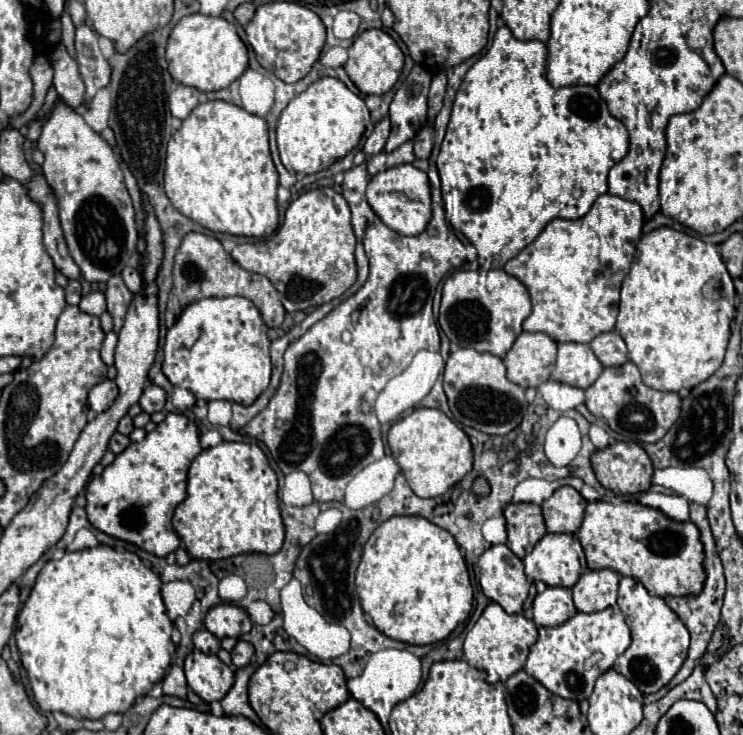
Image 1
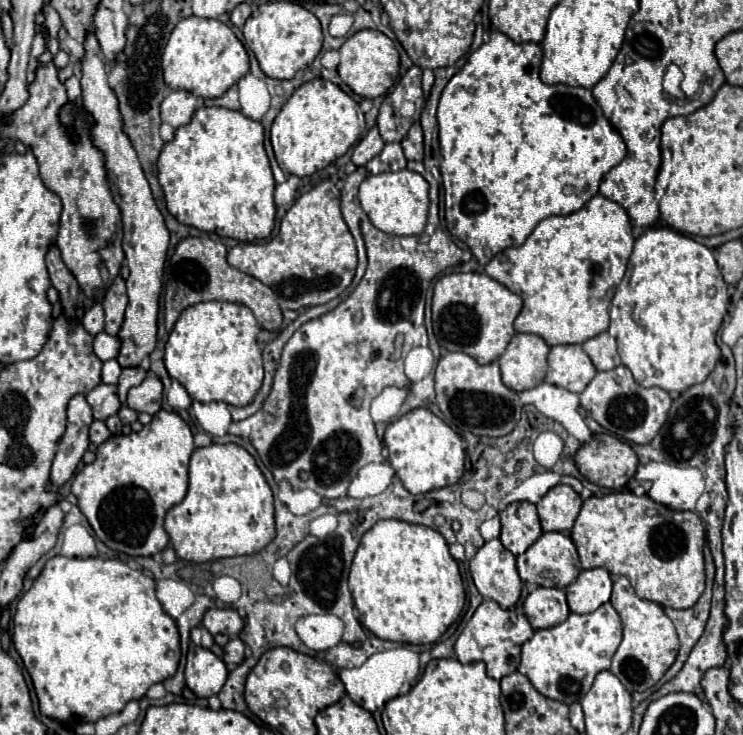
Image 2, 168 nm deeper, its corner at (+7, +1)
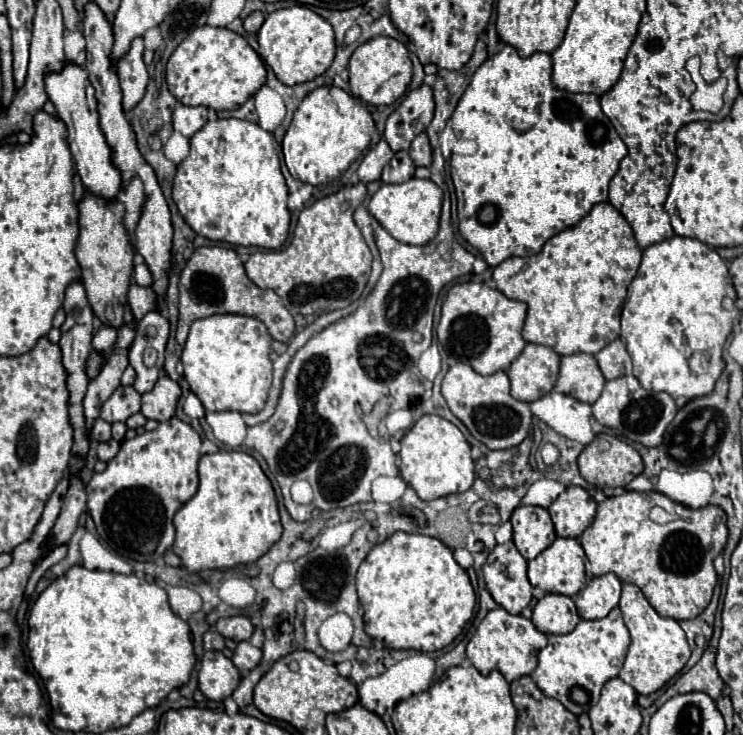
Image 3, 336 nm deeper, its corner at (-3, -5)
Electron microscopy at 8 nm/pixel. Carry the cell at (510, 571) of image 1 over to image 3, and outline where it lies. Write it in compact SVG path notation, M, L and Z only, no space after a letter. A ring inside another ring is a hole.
M514 542L498 544L482 566L488 592L510 614L520 614L532 600L532 584L526 576L526 560Z

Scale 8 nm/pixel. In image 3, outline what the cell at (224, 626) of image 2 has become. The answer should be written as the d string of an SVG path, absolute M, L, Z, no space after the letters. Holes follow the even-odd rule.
M232 616L232 618L220 618L216 622L216 630L224 638L230 638L234 642L244 642L252 636L254 626L252 626L250 618L246 618L246 616Z

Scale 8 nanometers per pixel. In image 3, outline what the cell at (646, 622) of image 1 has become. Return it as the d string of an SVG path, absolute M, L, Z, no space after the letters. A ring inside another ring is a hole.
M624 584L622 586L622 598L620 598L620 610L624 616L624 622L630 630L632 644L628 648L624 666L620 670L620 678L630 684L638 694L652 694L660 690L664 684L668 684L690 658L690 648L686 642L686 634L680 628L678 620L660 616L644 598L638 586Z

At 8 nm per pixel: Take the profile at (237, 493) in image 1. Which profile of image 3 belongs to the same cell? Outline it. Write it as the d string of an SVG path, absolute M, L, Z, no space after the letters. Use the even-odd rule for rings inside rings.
M222 450L216 454L204 454L200 458L198 472L200 472L200 486L198 486L196 496L188 500L174 516L176 540L174 540L172 550L180 556L188 572L200 572L200 570L210 570L210 568L230 568L236 564L256 562L282 536L276 494L270 480L262 472L260 464L246 452Z

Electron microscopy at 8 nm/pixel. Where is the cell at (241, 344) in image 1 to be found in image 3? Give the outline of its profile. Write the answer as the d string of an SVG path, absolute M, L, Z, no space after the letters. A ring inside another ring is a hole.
M214 314L200 318L190 326L180 360L184 366L184 378L206 410L238 410L250 414L262 410L272 384L270 342L272 336L266 326L252 316Z

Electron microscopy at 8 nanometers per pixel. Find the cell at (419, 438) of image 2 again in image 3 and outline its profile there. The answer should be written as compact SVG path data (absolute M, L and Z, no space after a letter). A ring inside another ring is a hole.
M436 414L422 416L400 440L400 476L410 484L418 498L434 500L456 492L466 492L474 484L474 460L464 434L446 418Z

